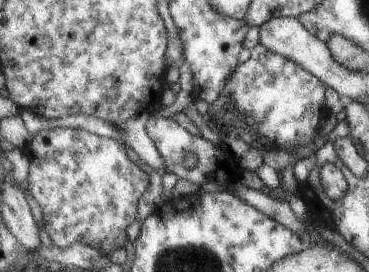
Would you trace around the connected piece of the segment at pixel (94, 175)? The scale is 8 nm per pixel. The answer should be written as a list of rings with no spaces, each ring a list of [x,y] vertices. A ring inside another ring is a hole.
[[[58,127],[39,130],[23,151],[29,158],[29,191],[41,207],[45,229],[55,246],[71,248],[73,243],[80,241],[100,251],[101,255],[123,247],[125,227],[133,223],[137,199],[149,183],[147,173],[137,169],[137,165],[127,159],[123,142],[99,137],[81,128]]]

